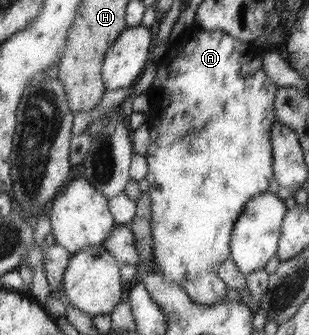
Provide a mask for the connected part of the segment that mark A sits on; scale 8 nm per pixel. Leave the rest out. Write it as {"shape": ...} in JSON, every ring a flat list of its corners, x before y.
{"shape":[[194,27,193,31,191,38,187,38,187,42,176,40,171,44,177,52,170,56,170,63,167,62,160,67,160,75,153,82,151,89,145,93,151,108,146,124,150,131,150,143,145,156,148,162,146,179,149,182,148,194,151,200,151,238,154,256,151,265,155,265,156,270,162,272,167,282,181,287,186,284,186,280,194,280,196,276,216,272,220,268,220,264,230,258,230,238,234,222,239,218,249,200,268,191,269,182,274,178,273,147,270,141,271,128,277,125,277,119,273,113,273,102,275,102,275,92,279,90,278,86,271,84,272,80,267,80,269,78,267,73,261,70,262,57,265,53,263,47,257,47,253,42,240,41,220,30,203,30]]}

